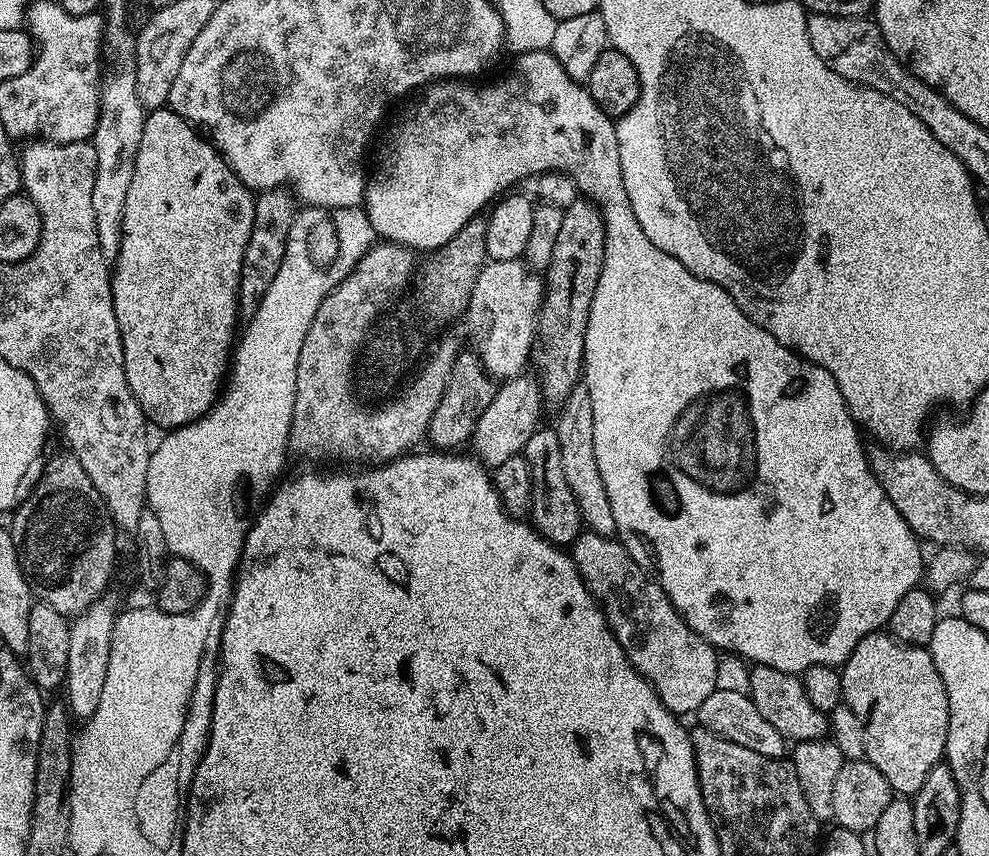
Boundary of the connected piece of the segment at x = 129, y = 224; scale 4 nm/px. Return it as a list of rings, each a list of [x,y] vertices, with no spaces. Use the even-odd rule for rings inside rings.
[[[167,106],[151,109],[145,115],[142,143],[138,146],[138,158],[134,162],[134,179],[130,182],[130,190],[126,190],[126,210],[122,218],[122,246],[110,272],[114,314],[118,318],[118,330],[124,347],[126,382],[142,410],[144,419],[149,425],[156,427],[157,424],[160,430],[171,430],[180,428],[183,424],[193,424],[195,420],[205,416],[212,409],[212,405],[216,403],[222,391],[226,373],[230,368],[230,357],[234,351],[234,339],[238,332],[236,303],[242,274],[242,254],[246,254],[246,242],[250,242],[250,230],[254,226],[256,196],[253,189],[247,188],[236,177],[234,170],[220,155],[220,151],[211,139],[204,137],[203,140],[199,134],[201,135],[193,125]]]

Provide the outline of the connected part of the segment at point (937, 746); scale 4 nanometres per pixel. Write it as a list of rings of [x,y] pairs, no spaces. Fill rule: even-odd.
[[[881,630],[866,634],[866,638],[862,638],[862,642],[858,642],[858,646],[854,646],[850,658],[844,661],[839,673],[842,678],[843,703],[847,704],[850,710],[854,710],[854,714],[864,722],[864,754],[866,759],[874,766],[878,766],[878,770],[882,770],[882,778],[886,778],[886,782],[890,782],[893,793],[904,798],[915,796],[917,790],[922,786],[922,782],[926,782],[926,774],[930,774],[930,770],[935,764],[943,761],[946,726],[950,722],[950,706],[946,698],[946,686],[942,686],[942,678],[938,678],[938,666],[934,666],[934,658],[928,653],[927,647],[919,644],[904,644],[887,631]]]

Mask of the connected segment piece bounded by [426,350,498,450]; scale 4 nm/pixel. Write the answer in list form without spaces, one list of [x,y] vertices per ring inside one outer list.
[[[457,351],[454,358],[454,366],[450,370],[450,378],[446,382],[446,390],[442,394],[442,402],[438,402],[438,410],[434,410],[434,418],[430,418],[427,443],[436,450],[456,450],[459,444],[469,443],[472,428],[478,422],[478,418],[490,406],[494,398],[498,384],[485,372],[480,365],[480,357],[475,351]]]

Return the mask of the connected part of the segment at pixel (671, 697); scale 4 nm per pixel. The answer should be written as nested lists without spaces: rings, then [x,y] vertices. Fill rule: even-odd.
[[[584,530],[570,545],[570,555],[634,670],[675,716],[699,713],[702,702],[717,689],[717,649],[682,619],[659,582],[630,558],[619,539]]]

